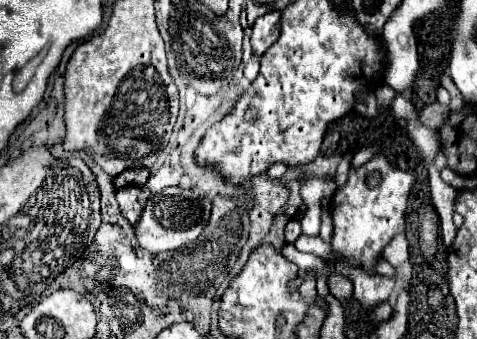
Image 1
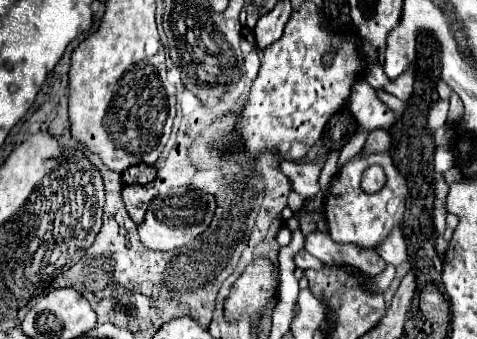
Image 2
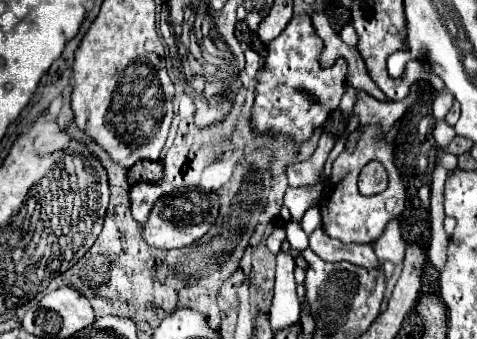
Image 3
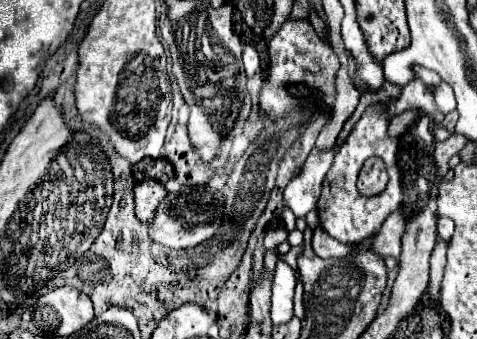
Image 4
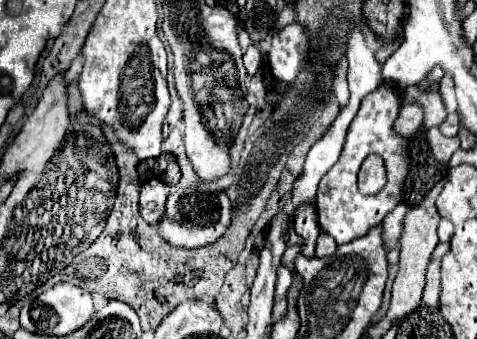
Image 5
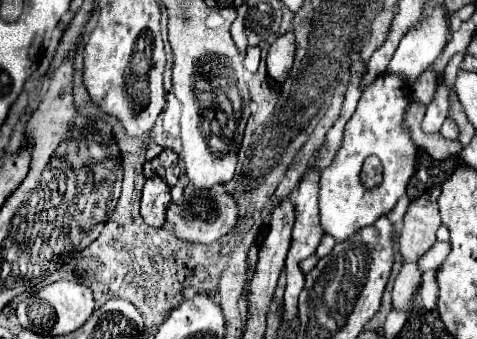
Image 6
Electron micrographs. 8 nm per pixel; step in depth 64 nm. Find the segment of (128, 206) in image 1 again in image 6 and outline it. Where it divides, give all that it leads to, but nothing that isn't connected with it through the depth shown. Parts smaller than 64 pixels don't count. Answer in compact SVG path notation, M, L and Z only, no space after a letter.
M148 178L142 190L142 218L148 226L162 228L170 206L170 186L160 178Z

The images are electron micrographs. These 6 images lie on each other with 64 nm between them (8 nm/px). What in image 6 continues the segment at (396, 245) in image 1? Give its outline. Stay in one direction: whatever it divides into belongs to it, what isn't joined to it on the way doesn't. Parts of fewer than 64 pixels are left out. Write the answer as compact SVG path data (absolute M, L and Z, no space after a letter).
M402 196L402 198L396 202L396 206L392 208L392 212L388 212L388 220L392 220L392 224L400 226L400 224L402 224L402 218L404 218L404 214L406 214L408 204L410 204L410 198L408 198L408 196Z

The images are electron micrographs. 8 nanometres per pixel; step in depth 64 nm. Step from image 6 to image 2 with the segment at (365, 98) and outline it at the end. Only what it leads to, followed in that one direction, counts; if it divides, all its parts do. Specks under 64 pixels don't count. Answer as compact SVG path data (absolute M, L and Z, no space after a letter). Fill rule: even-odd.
M388 152L356 154L344 166L340 166L340 170L336 172L336 176L332 178L332 184L328 188L328 200L324 200L326 224L328 224L328 232L330 232L332 240L338 244L352 242L352 244L358 244L364 248L376 248L390 234L390 230L402 222L406 196L408 196L406 178L396 170ZM372 164L380 164L384 168L386 186L376 194L364 194L360 188L360 176Z

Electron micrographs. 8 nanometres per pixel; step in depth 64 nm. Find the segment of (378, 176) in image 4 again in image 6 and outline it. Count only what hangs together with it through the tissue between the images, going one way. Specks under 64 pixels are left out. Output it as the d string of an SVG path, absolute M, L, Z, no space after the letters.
M366 158L364 168L362 168L362 182L366 186L376 186L382 180L382 168L378 158Z

